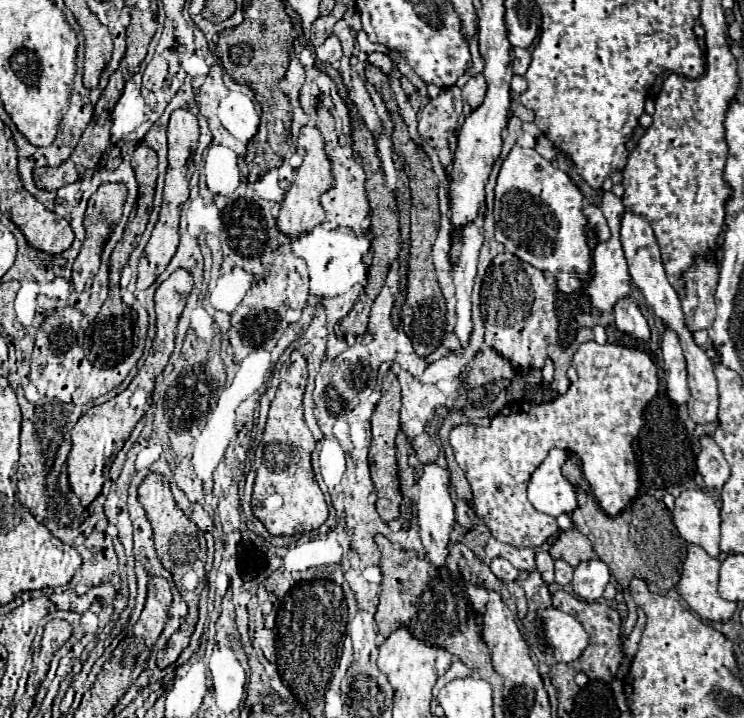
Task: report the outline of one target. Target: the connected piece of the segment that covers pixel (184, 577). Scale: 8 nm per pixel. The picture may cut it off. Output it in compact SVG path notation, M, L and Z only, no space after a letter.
M150 474L142 480L142 484L138 486L138 500L142 504L142 508L146 510L146 516L152 524L154 530L154 548L158 554L158 560L162 562L162 566L174 576L174 584L180 590L182 598L188 604L188 614L186 614L186 630L178 630L176 634L172 634L172 638L168 640L166 650L162 652L162 658L158 662L158 668L166 668L170 664L174 664L178 660L178 656L182 654L182 650L188 646L190 636L194 632L196 620L198 620L198 600L200 594L206 586L206 572L204 572L204 564L206 564L206 540L204 534L198 530L196 524L192 524L184 512L174 504L174 496L170 492L170 484L162 474Z

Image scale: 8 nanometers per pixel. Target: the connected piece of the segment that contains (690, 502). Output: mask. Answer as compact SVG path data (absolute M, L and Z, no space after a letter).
M686 490L676 498L672 512L674 524L686 542L700 544L712 558L718 558L720 548L720 508L704 490Z

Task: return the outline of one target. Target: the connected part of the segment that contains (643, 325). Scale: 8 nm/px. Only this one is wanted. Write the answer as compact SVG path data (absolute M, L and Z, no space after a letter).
M620 298L614 306L614 318L616 318L616 328L622 332L632 334L640 342L650 340L650 330L644 314L640 308L632 302L632 298Z

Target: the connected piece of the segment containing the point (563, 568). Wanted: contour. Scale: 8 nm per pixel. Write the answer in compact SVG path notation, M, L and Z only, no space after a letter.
M556 560L556 570L554 570L554 582L556 584L560 584L560 586L568 584L572 580L572 574L574 574L574 568L568 562Z

